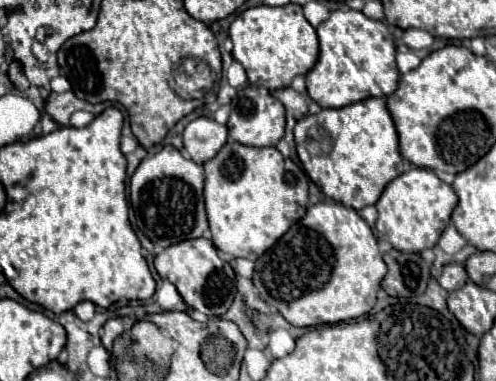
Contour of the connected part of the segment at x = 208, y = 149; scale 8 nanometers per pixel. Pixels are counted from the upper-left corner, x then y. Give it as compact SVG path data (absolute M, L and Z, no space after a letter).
M209 117L191 121L183 131L183 143L191 159L199 165L213 159L227 141L227 127Z

